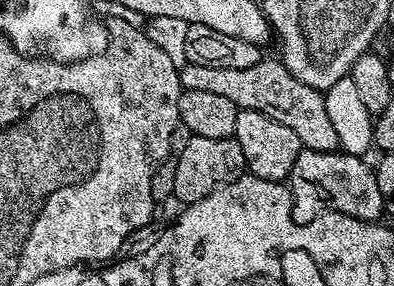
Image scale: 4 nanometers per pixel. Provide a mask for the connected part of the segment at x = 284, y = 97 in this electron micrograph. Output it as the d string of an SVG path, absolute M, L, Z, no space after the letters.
M261 57L250 69L222 69L186 62L179 68L180 86L185 91L202 89L202 93L219 93L234 101L241 111L257 111L298 133L301 148L310 151L335 151L340 146L334 125L326 114L324 96L310 85L298 81L279 58Z

